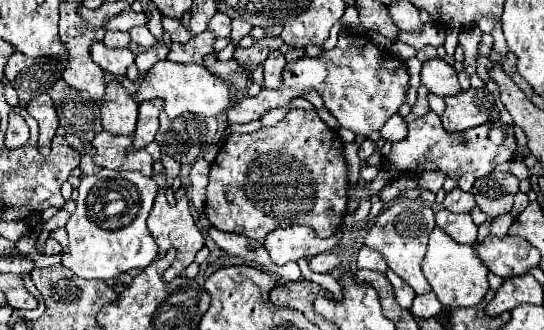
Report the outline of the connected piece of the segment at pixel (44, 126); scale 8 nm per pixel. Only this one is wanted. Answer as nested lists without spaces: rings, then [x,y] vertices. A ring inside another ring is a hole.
[[[47,93],[35,97],[29,105],[27,105],[27,113],[37,119],[39,123],[39,151],[41,155],[49,155],[51,151],[51,139],[59,127],[59,119],[57,119],[57,111],[53,107],[53,101]]]

